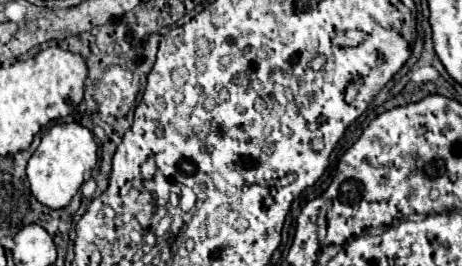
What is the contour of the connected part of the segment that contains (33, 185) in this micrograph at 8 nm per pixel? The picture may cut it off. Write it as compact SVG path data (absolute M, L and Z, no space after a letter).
M72 122L72 124L54 124L44 136L32 158L26 166L26 176L30 182L30 190L38 202L48 208L66 208L72 196L84 184L84 176L96 166L96 142L88 128Z

